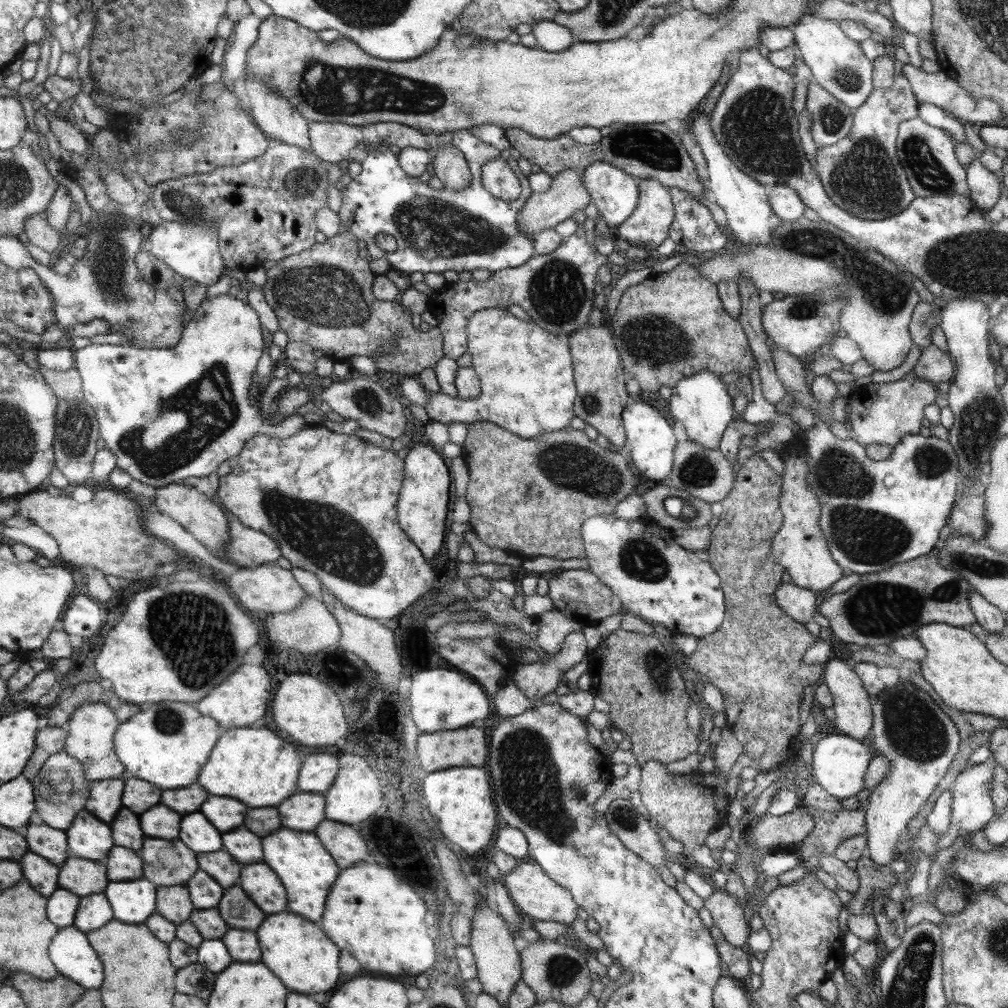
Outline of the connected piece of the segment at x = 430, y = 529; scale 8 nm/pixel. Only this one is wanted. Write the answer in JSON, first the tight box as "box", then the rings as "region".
{"box":[396,444,449,559],"region":[[[416,444],[405,455],[404,476],[396,505],[398,523],[412,543],[420,549],[425,559],[431,559],[441,548],[445,536],[445,518],[447,518],[447,504],[449,504],[447,466],[437,451],[433,452],[423,444]]]}

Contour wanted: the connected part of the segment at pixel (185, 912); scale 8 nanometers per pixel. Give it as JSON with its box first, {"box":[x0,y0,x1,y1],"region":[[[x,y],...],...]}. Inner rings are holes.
{"box":[156,886,195,924],"region":[[[162,886],[156,890],[157,914],[173,924],[188,921],[195,906],[192,904],[188,889],[183,886]]]}

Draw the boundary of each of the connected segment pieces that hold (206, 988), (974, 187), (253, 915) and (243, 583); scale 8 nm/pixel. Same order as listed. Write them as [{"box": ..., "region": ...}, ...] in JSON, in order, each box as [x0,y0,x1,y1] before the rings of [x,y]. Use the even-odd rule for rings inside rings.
[{"box":[176,962,216,1000],"region":[[[197,962],[177,969],[176,984],[179,994],[197,996],[201,1000],[207,1000],[215,982],[216,973],[205,968]]]},{"box":[966,158,1002,211],"region":[[[978,158],[971,160],[966,167],[966,183],[968,184],[970,199],[977,208],[988,211],[997,202],[1002,183],[992,172],[986,171]]]},{"box":[217,886,265,930],"region":[[[233,886],[225,890],[225,898],[217,906],[218,913],[229,928],[237,930],[257,930],[265,914],[243,894],[241,888]]]},{"box":[227,564,308,614],"region":[[[277,564],[240,568],[227,578],[227,586],[245,608],[250,611],[261,610],[266,614],[296,610],[302,600],[308,596],[295,581],[290,570],[283,569]]]}]

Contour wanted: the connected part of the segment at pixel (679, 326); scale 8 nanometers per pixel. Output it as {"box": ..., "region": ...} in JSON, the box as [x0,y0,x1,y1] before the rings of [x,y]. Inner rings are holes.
{"box":[611,261,757,394],"region":[[[684,261],[668,272],[648,276],[629,286],[611,318],[611,332],[621,364],[625,364],[625,373],[638,382],[641,394],[656,394],[660,386],[671,388],[681,379],[701,371],[716,375],[735,373],[747,377],[753,368],[757,368],[745,334],[741,332],[741,326],[724,311],[716,286],[708,278],[703,278],[695,266]]]}

